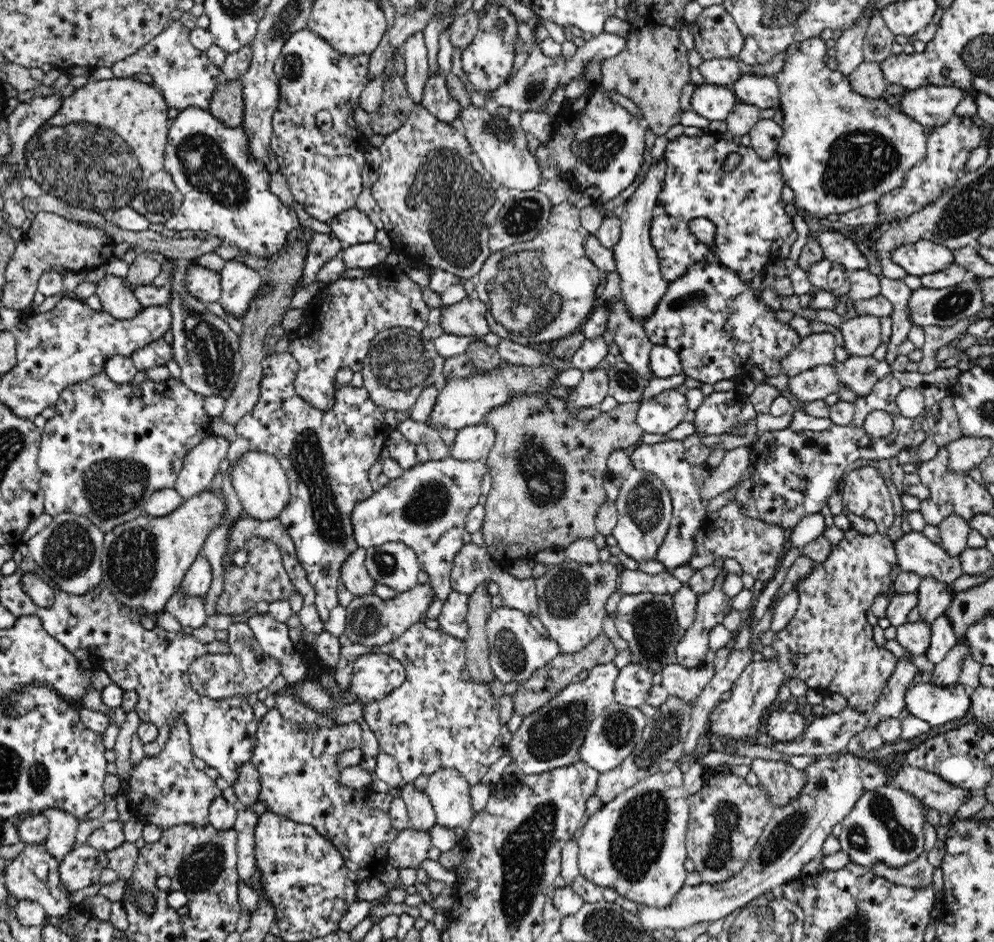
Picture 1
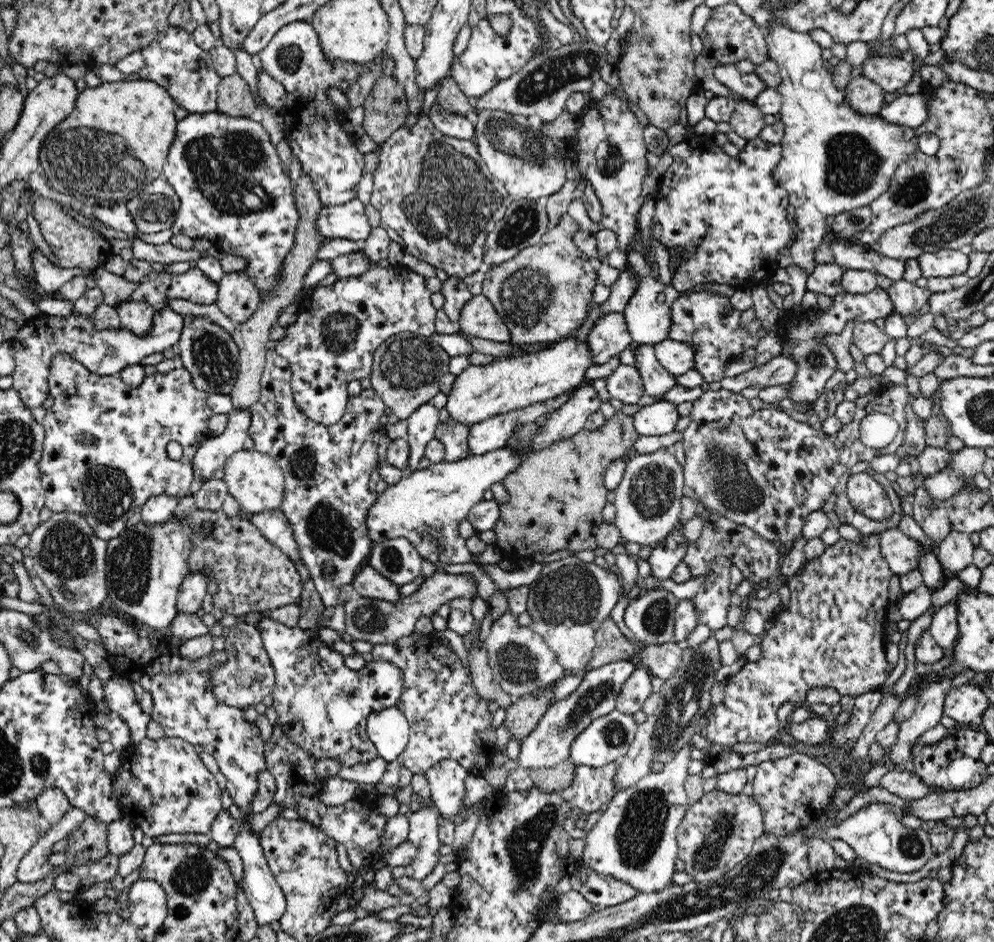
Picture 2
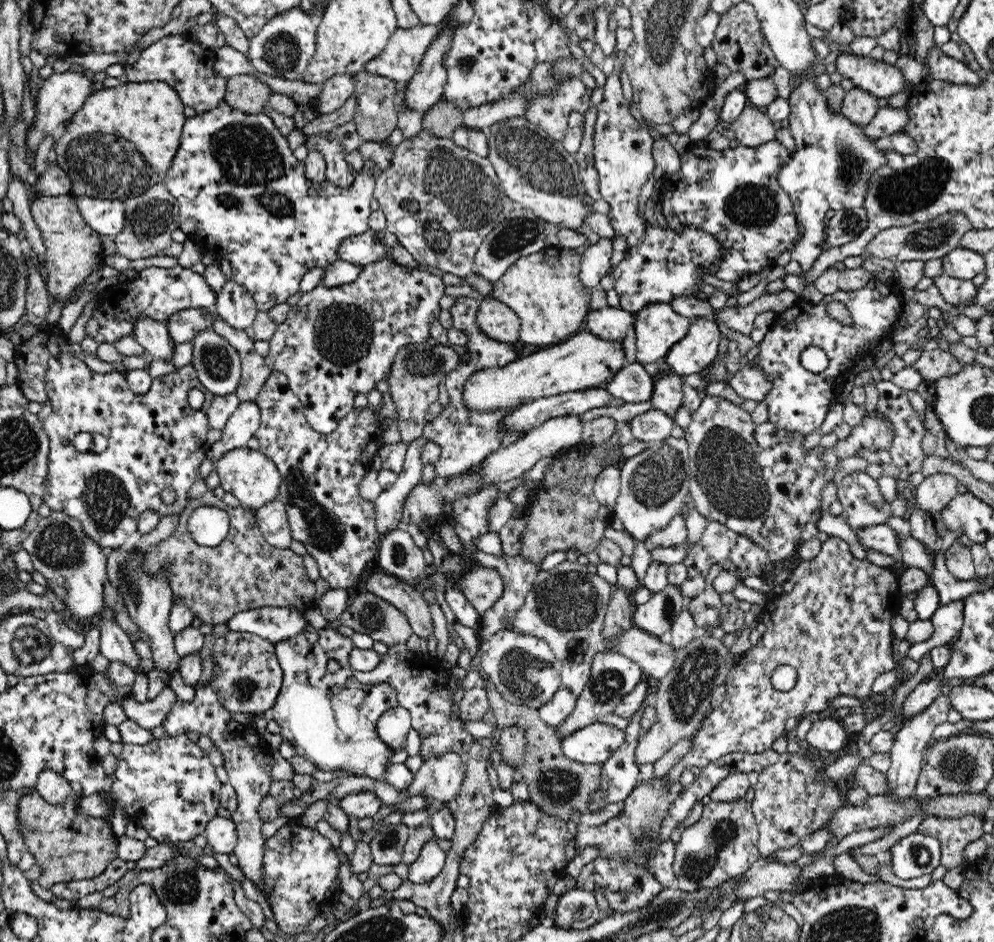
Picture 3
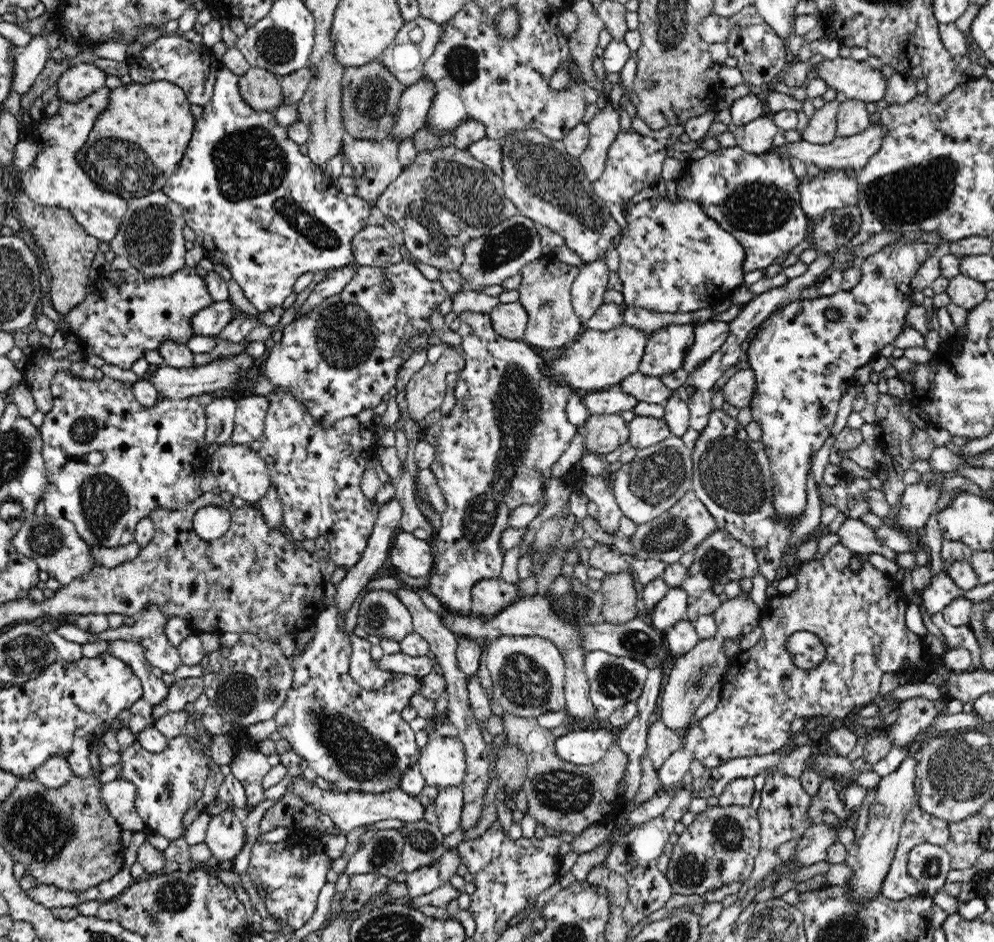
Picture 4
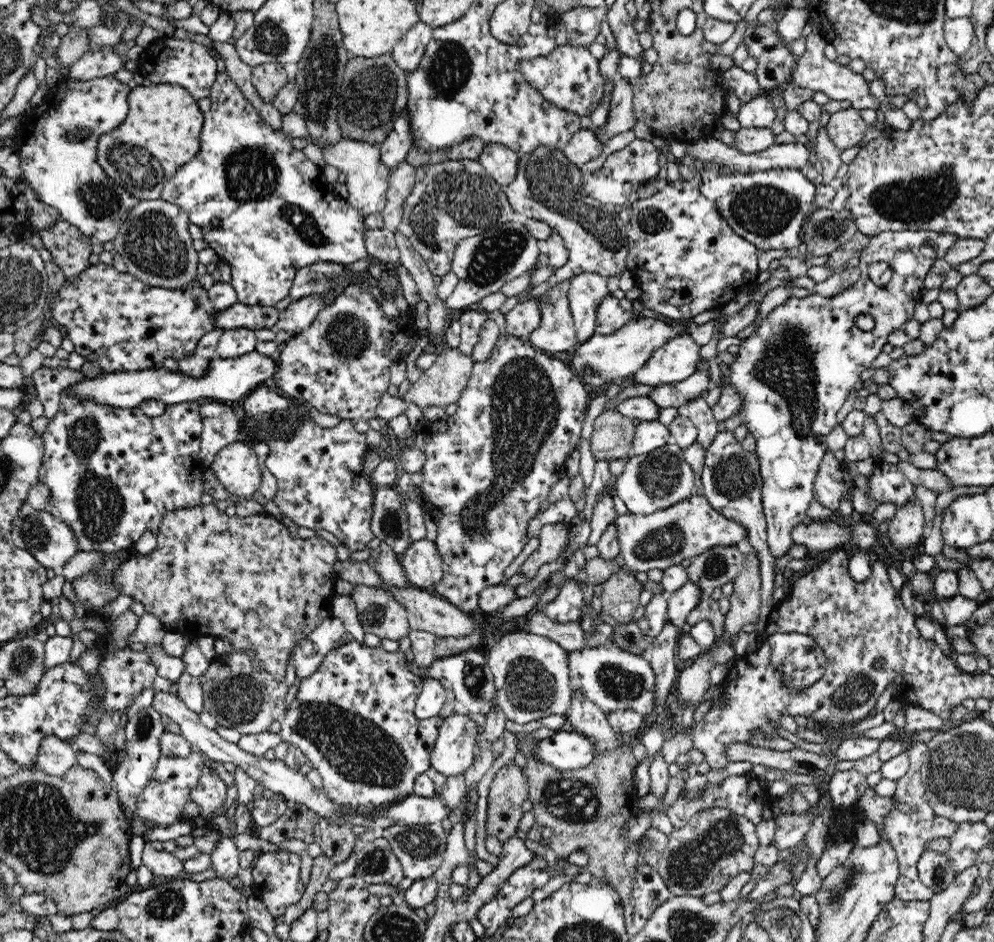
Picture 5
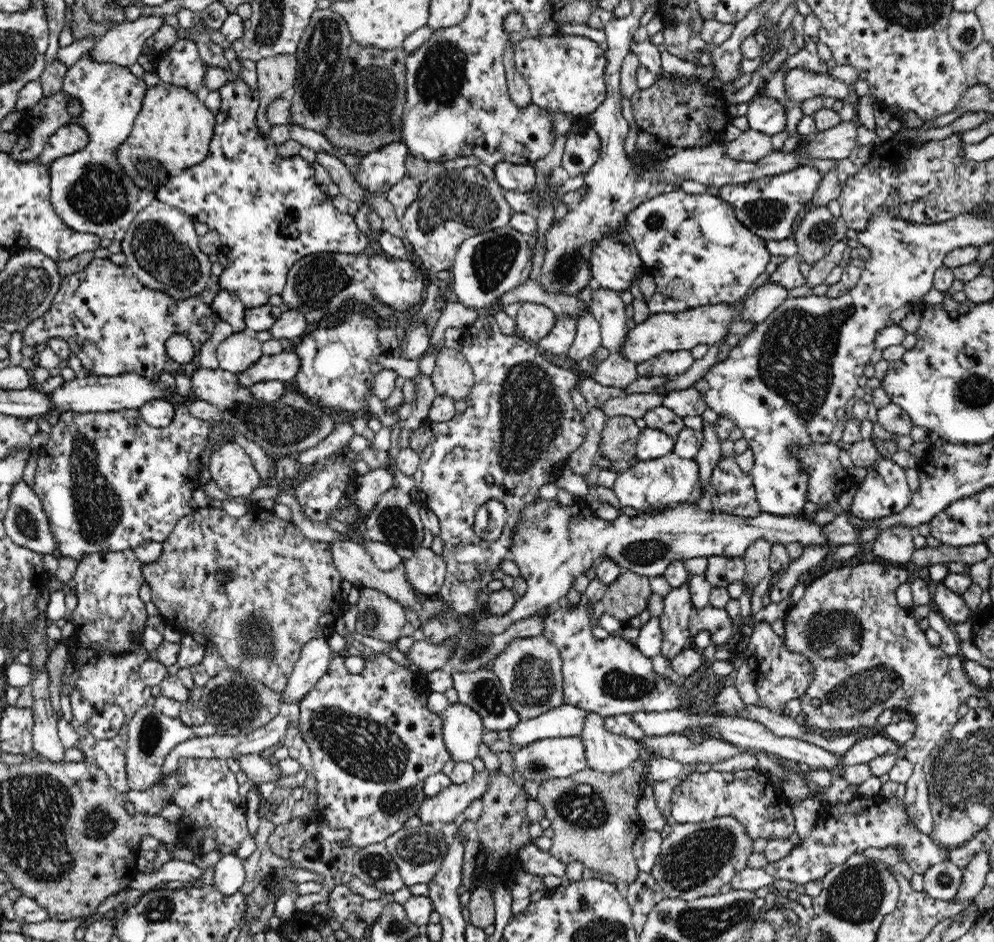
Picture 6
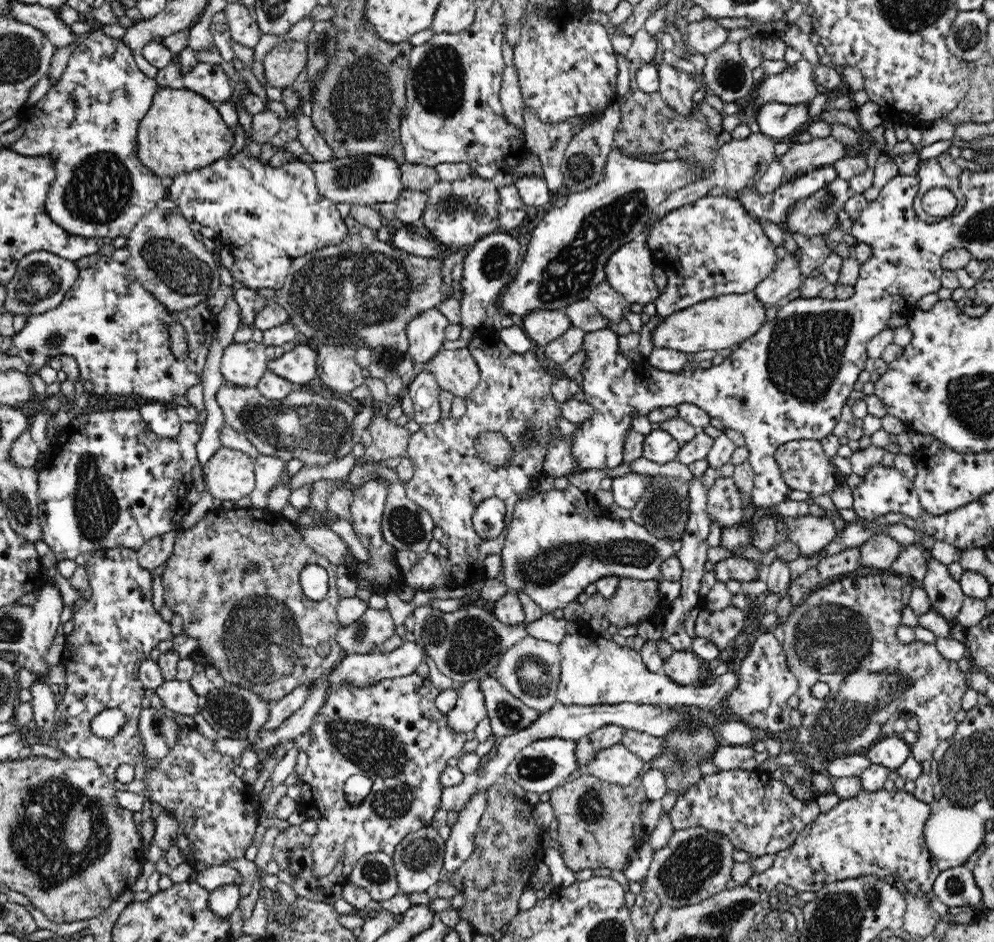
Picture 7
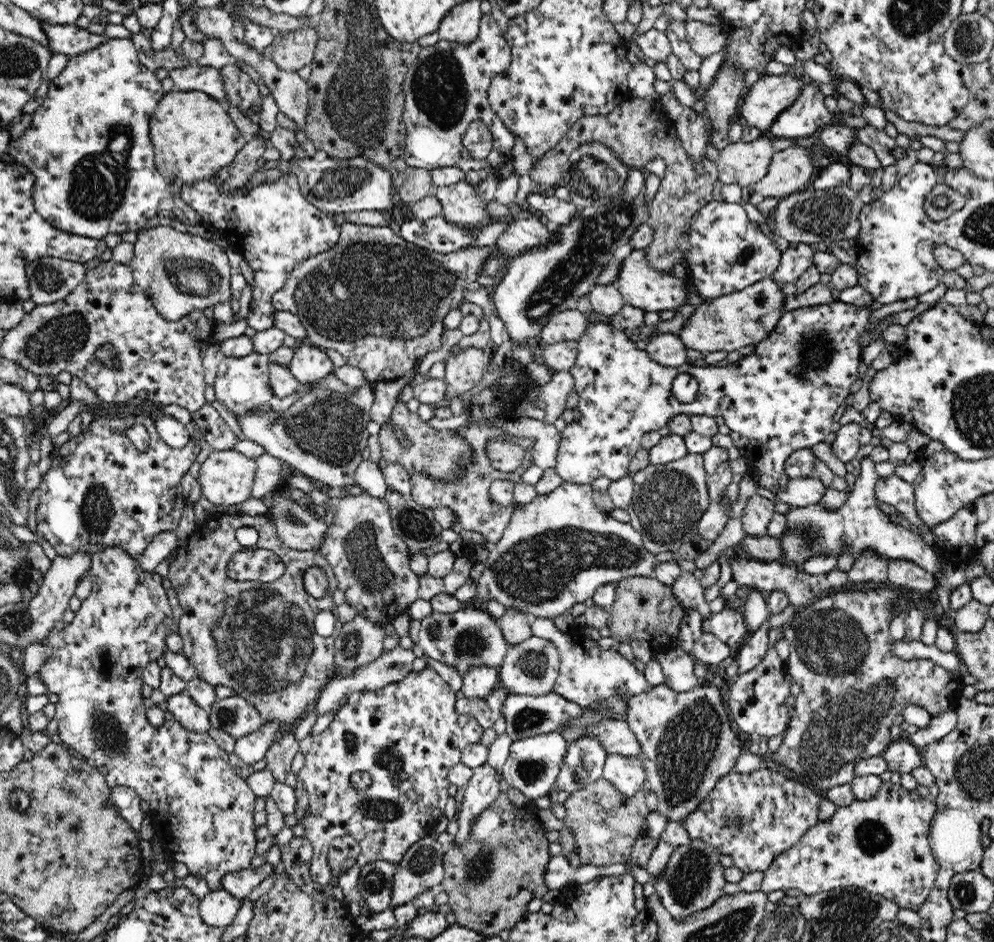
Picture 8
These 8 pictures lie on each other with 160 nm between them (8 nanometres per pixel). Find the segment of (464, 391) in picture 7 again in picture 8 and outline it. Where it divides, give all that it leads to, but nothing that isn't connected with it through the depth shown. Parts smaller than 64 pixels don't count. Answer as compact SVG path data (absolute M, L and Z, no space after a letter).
M466 348L450 356L445 363L445 378L449 389L461 396L471 391L487 372L487 362L480 348Z

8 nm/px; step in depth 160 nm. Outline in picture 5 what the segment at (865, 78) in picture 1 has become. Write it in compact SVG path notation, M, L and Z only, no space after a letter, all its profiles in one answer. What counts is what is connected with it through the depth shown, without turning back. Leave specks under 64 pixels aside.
M854 107L831 114L827 124L829 137L840 150L855 147L866 134L867 124Z

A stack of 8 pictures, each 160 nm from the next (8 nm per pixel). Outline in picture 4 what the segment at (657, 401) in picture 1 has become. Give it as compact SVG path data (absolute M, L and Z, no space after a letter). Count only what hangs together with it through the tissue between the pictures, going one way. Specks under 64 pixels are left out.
M636 415L628 424L628 442L630 447L637 450L653 446L672 435L669 426L662 418Z

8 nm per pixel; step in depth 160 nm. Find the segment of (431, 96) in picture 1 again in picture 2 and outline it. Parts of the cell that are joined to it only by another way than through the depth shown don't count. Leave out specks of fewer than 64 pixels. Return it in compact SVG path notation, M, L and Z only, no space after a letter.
M434 100L428 109L430 121L446 136L453 136L454 138L461 138L468 141L470 138L474 138L474 124L466 116L444 111L437 104L437 100Z

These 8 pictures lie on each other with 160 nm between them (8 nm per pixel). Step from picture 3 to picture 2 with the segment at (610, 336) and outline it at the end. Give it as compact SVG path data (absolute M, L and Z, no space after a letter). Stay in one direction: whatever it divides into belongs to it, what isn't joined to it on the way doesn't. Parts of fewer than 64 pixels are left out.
M612 312L601 316L592 328L587 341L593 364L601 366L610 362L633 344L625 316Z

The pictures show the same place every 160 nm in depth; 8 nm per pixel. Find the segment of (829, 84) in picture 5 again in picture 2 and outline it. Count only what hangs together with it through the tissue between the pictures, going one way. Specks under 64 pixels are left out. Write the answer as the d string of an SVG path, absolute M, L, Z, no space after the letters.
M882 54L880 57L868 57L862 64L862 72L879 84L888 96L894 96L901 93L917 69L907 57Z

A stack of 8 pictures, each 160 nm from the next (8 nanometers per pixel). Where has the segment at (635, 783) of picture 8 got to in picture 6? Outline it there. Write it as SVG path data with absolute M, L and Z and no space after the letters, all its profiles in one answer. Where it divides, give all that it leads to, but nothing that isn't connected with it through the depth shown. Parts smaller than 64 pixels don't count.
M586 711L586 718L580 730L580 737L585 746L585 757L587 758L587 766L600 772L618 772L622 768L628 766L630 762L642 759L644 750L640 741L612 734L606 727L605 717L596 712Z

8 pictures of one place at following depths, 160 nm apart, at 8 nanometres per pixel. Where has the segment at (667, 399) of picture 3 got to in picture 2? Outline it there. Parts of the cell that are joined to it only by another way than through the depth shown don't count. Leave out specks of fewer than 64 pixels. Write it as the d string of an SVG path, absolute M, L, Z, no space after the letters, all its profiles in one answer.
M633 342L631 350L636 356L636 368L641 375L645 394L658 397L659 400L664 399L662 395L677 384L676 377L658 363L654 345L636 343L634 346L634 344Z

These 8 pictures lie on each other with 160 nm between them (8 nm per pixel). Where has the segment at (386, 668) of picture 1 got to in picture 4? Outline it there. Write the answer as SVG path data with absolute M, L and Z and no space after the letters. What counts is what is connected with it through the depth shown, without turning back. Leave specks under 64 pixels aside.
M336 606L326 607L325 610L318 615L316 620L317 631L313 638L304 645L303 649L299 649L296 646L294 652L288 657L288 662L290 662L290 668L292 669L293 682L288 694L286 694L284 704L278 709L278 712L276 712L275 730L281 734L281 738L288 740L291 749L294 750L298 756L302 756L304 760L308 761L309 767L317 772L317 776L321 776L328 782L331 782L338 791L348 792L352 790L366 793L386 793L388 790L399 789L398 782L400 782L402 772L404 772L410 764L414 764L414 762L418 762L419 760L418 745L416 745L416 739L414 738L415 732L412 731L410 725L400 717L400 710L409 705L410 696L412 696L414 692L418 692L421 687L421 681L415 676L398 673L397 677L391 683L385 684L377 691L362 689L358 683L354 682L354 679L352 679L349 673L348 664L350 664L350 654L352 654L350 634L346 633L346 630L343 628L342 618L339 614L340 612Z

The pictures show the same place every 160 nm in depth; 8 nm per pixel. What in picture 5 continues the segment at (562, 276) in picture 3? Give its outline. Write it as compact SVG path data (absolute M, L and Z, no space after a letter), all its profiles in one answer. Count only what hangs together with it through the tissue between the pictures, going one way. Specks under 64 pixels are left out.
M566 278L535 299L541 322L530 333L530 344L546 354L561 354L580 344L567 297L570 284L571 279Z

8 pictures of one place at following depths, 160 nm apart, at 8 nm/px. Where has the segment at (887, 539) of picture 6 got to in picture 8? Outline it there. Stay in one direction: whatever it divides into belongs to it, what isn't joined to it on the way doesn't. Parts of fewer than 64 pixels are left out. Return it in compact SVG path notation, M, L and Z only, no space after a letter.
M862 550L847 573L849 581L854 584L878 584L887 581L888 569L888 558L873 550Z

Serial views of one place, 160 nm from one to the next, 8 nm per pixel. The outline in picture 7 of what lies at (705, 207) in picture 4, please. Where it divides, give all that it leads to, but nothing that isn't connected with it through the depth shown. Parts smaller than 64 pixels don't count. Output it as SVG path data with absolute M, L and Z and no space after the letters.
M826 165L816 168L816 170L808 170L802 176L794 176L794 178L783 180L770 193L758 192L754 184L747 188L742 188L742 190L736 190L736 199L740 201L740 206L746 210L746 213L750 214L750 217L754 217L756 221L771 222L780 227L785 227L788 211L792 209L794 204L798 204L802 200L807 199L811 194L814 194L817 190L826 187L836 177L834 167L832 165Z

